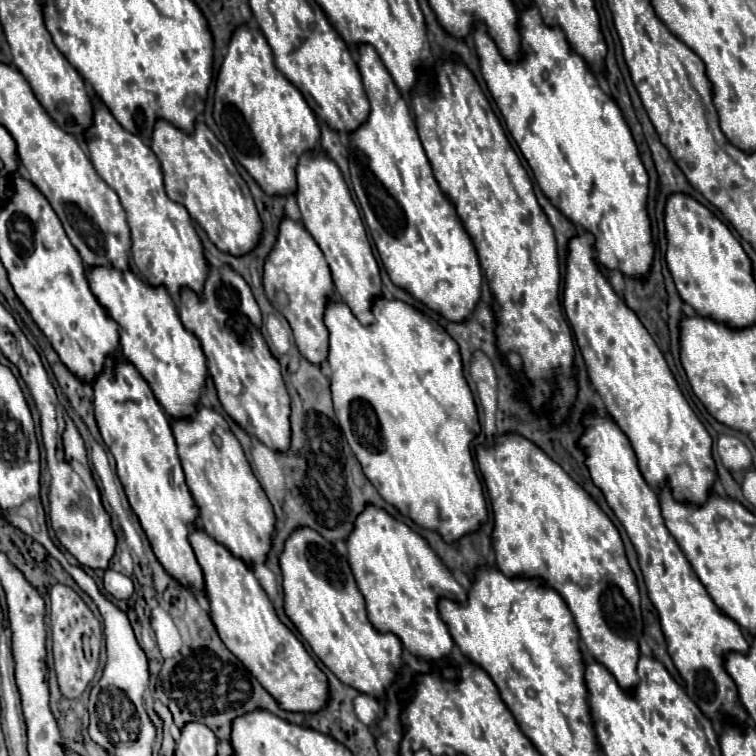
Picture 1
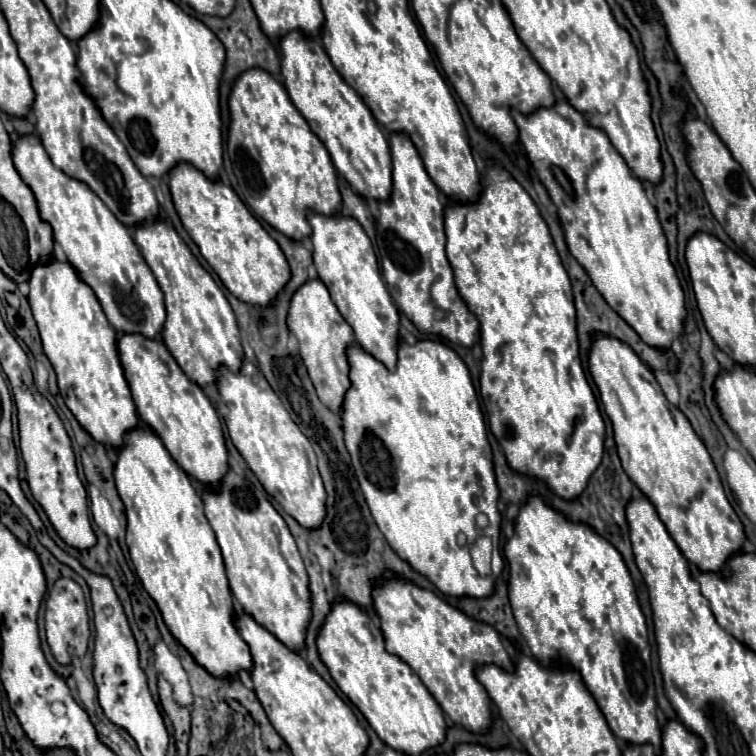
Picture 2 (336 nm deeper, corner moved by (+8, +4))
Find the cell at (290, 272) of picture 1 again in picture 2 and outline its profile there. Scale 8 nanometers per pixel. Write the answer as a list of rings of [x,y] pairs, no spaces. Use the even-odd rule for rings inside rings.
[[[319,278],[307,280],[291,296],[291,304],[287,312],[287,328],[299,340],[299,354],[303,358],[303,364],[307,366],[309,378],[313,380],[313,386],[321,402],[327,408],[339,412],[343,404],[343,396],[349,388],[349,366],[345,358],[345,348],[353,344],[355,338],[351,326],[339,314],[337,306],[329,296],[327,286]]]

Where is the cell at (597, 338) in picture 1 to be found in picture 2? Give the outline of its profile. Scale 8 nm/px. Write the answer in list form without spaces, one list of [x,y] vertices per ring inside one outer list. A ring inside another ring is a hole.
[[[593,334],[589,372],[613,424],[625,474],[653,502],[683,556],[699,570],[723,570],[723,562],[743,546],[743,526],[729,504],[717,468],[687,416],[671,406],[649,366],[619,338]]]

